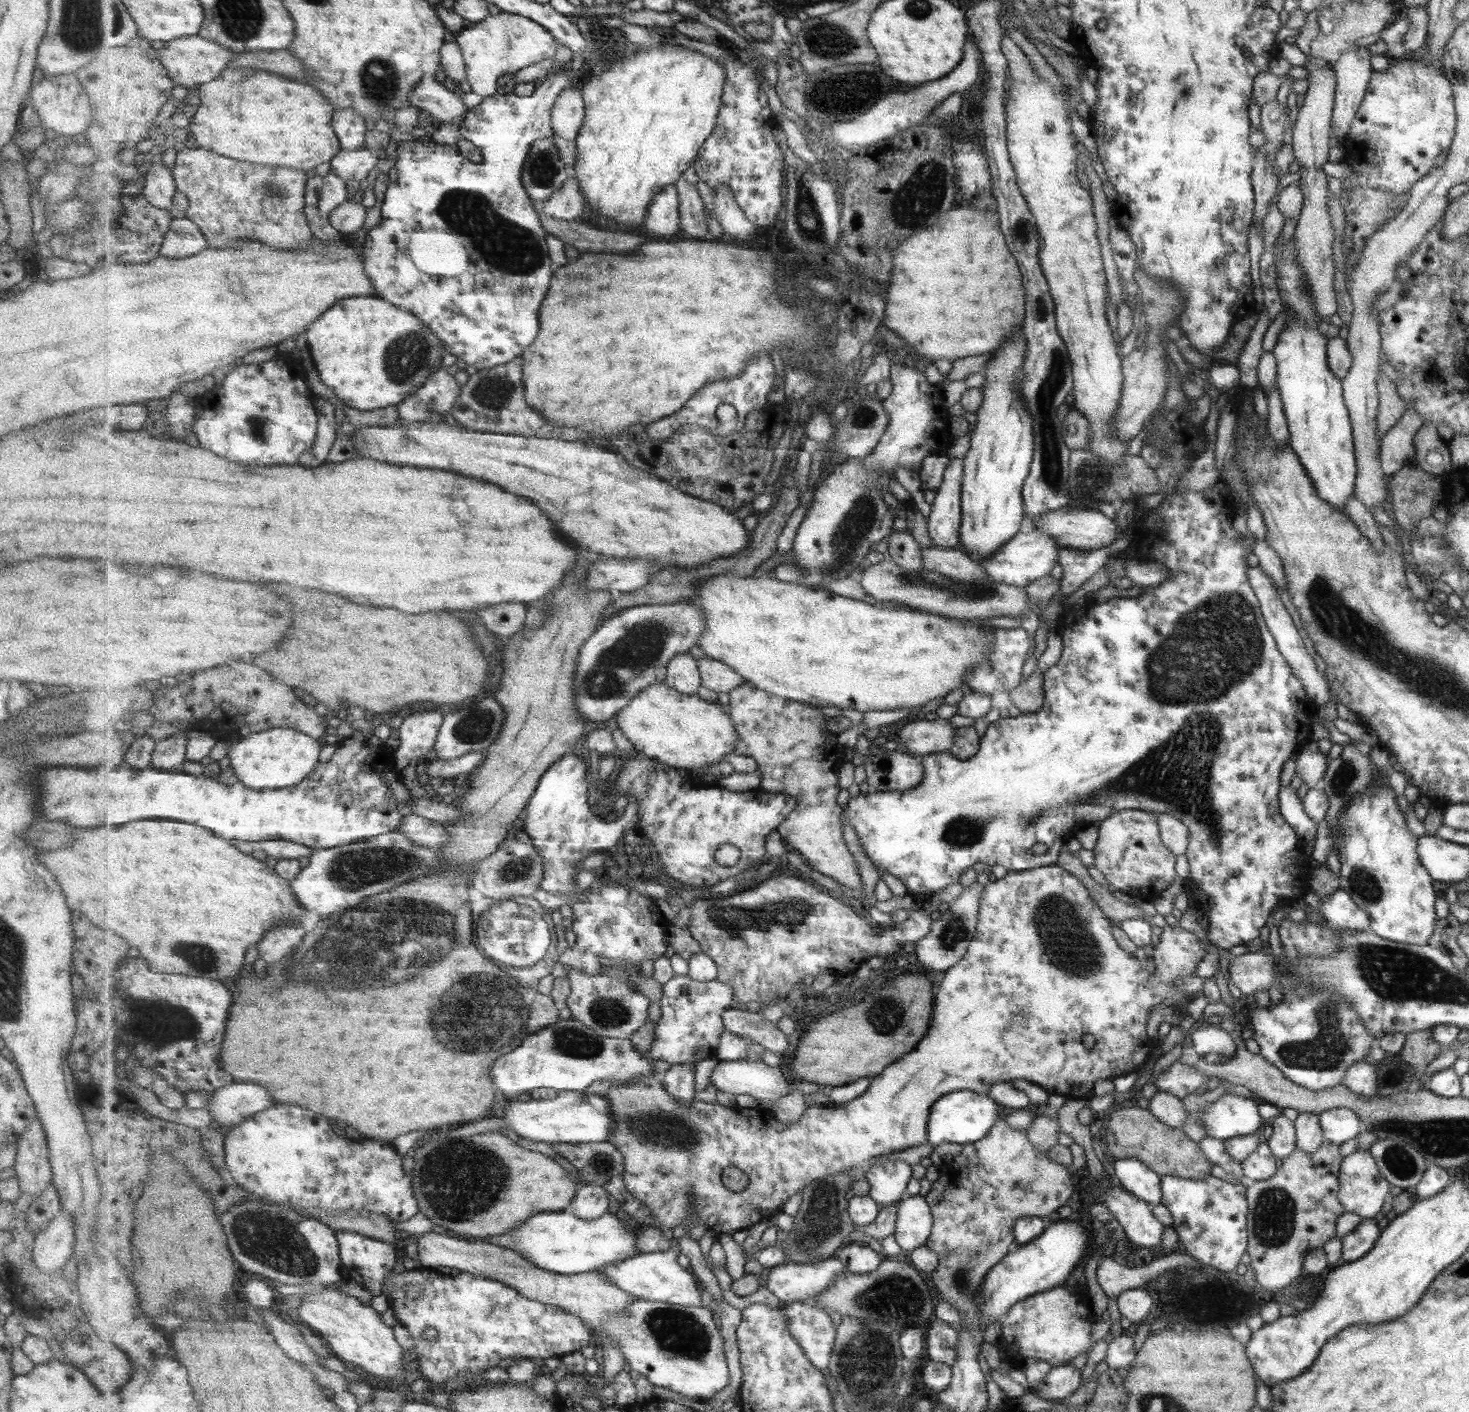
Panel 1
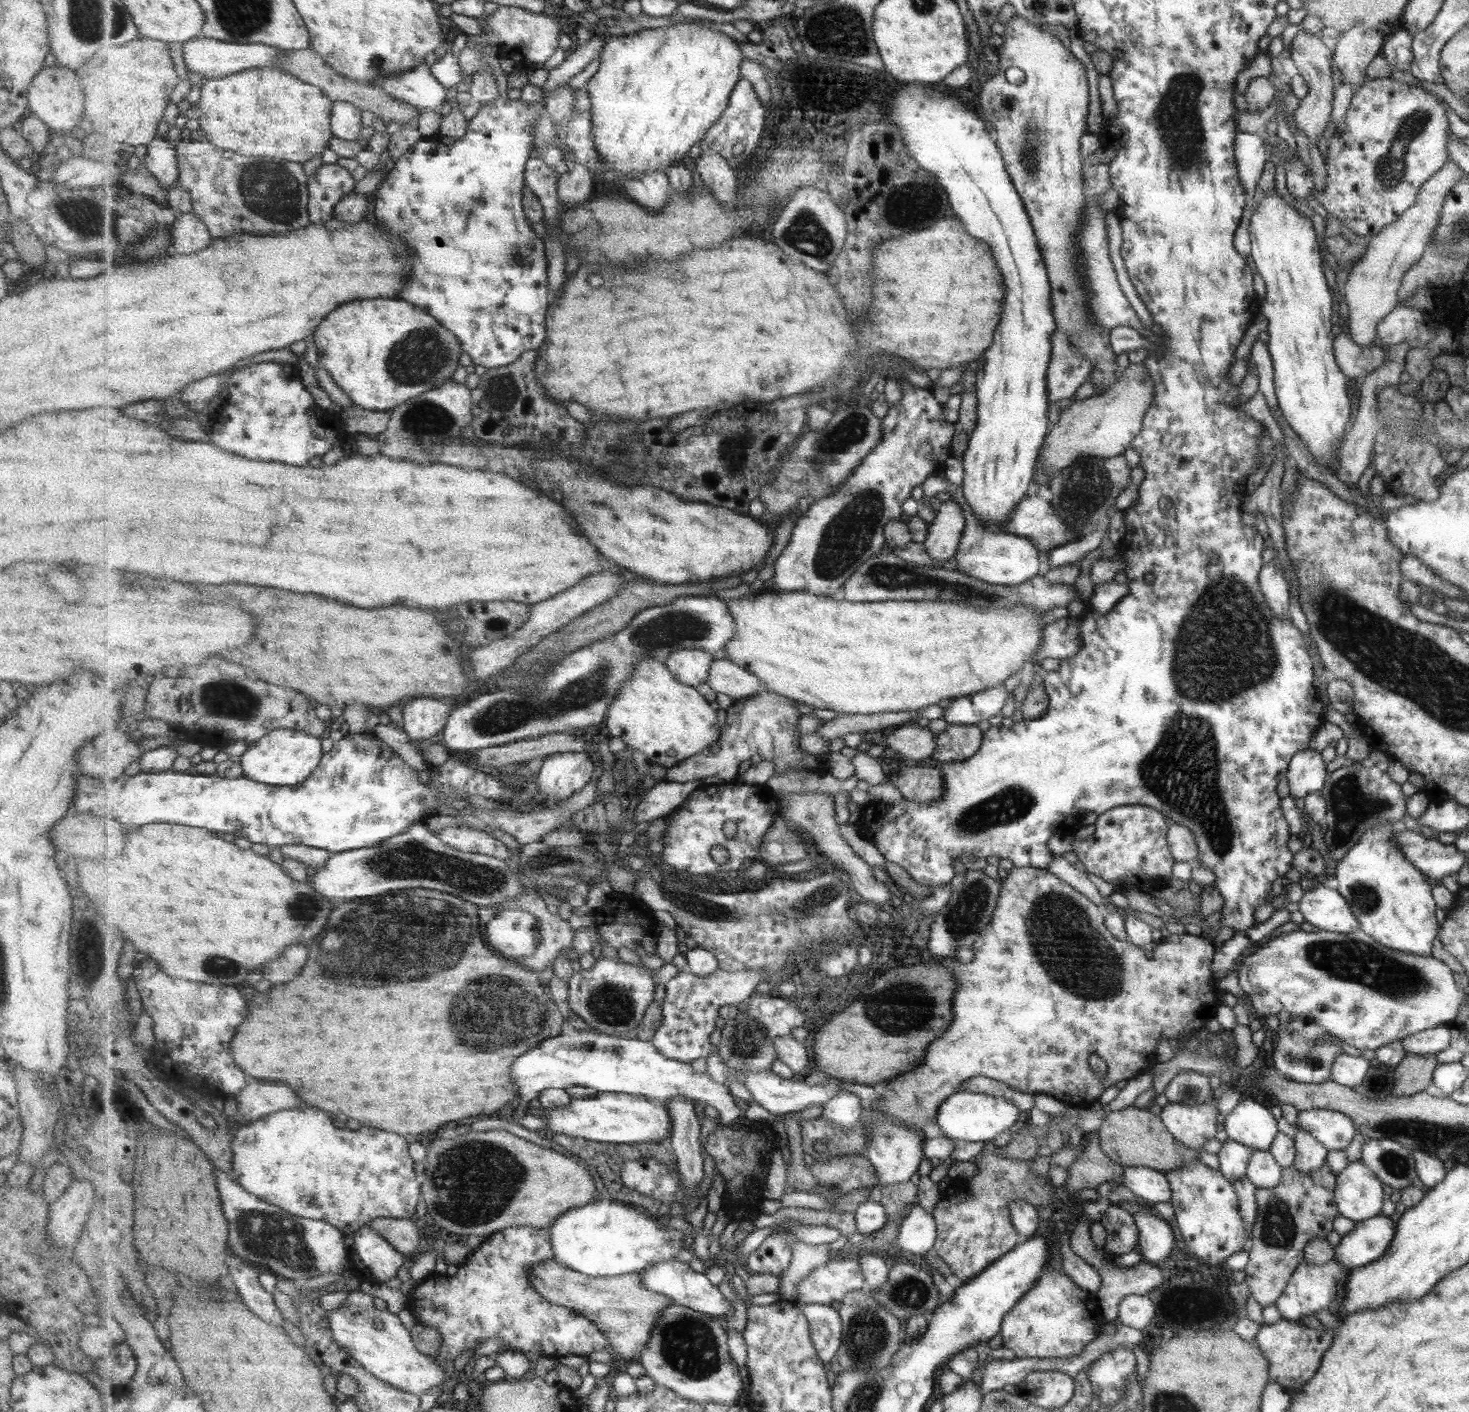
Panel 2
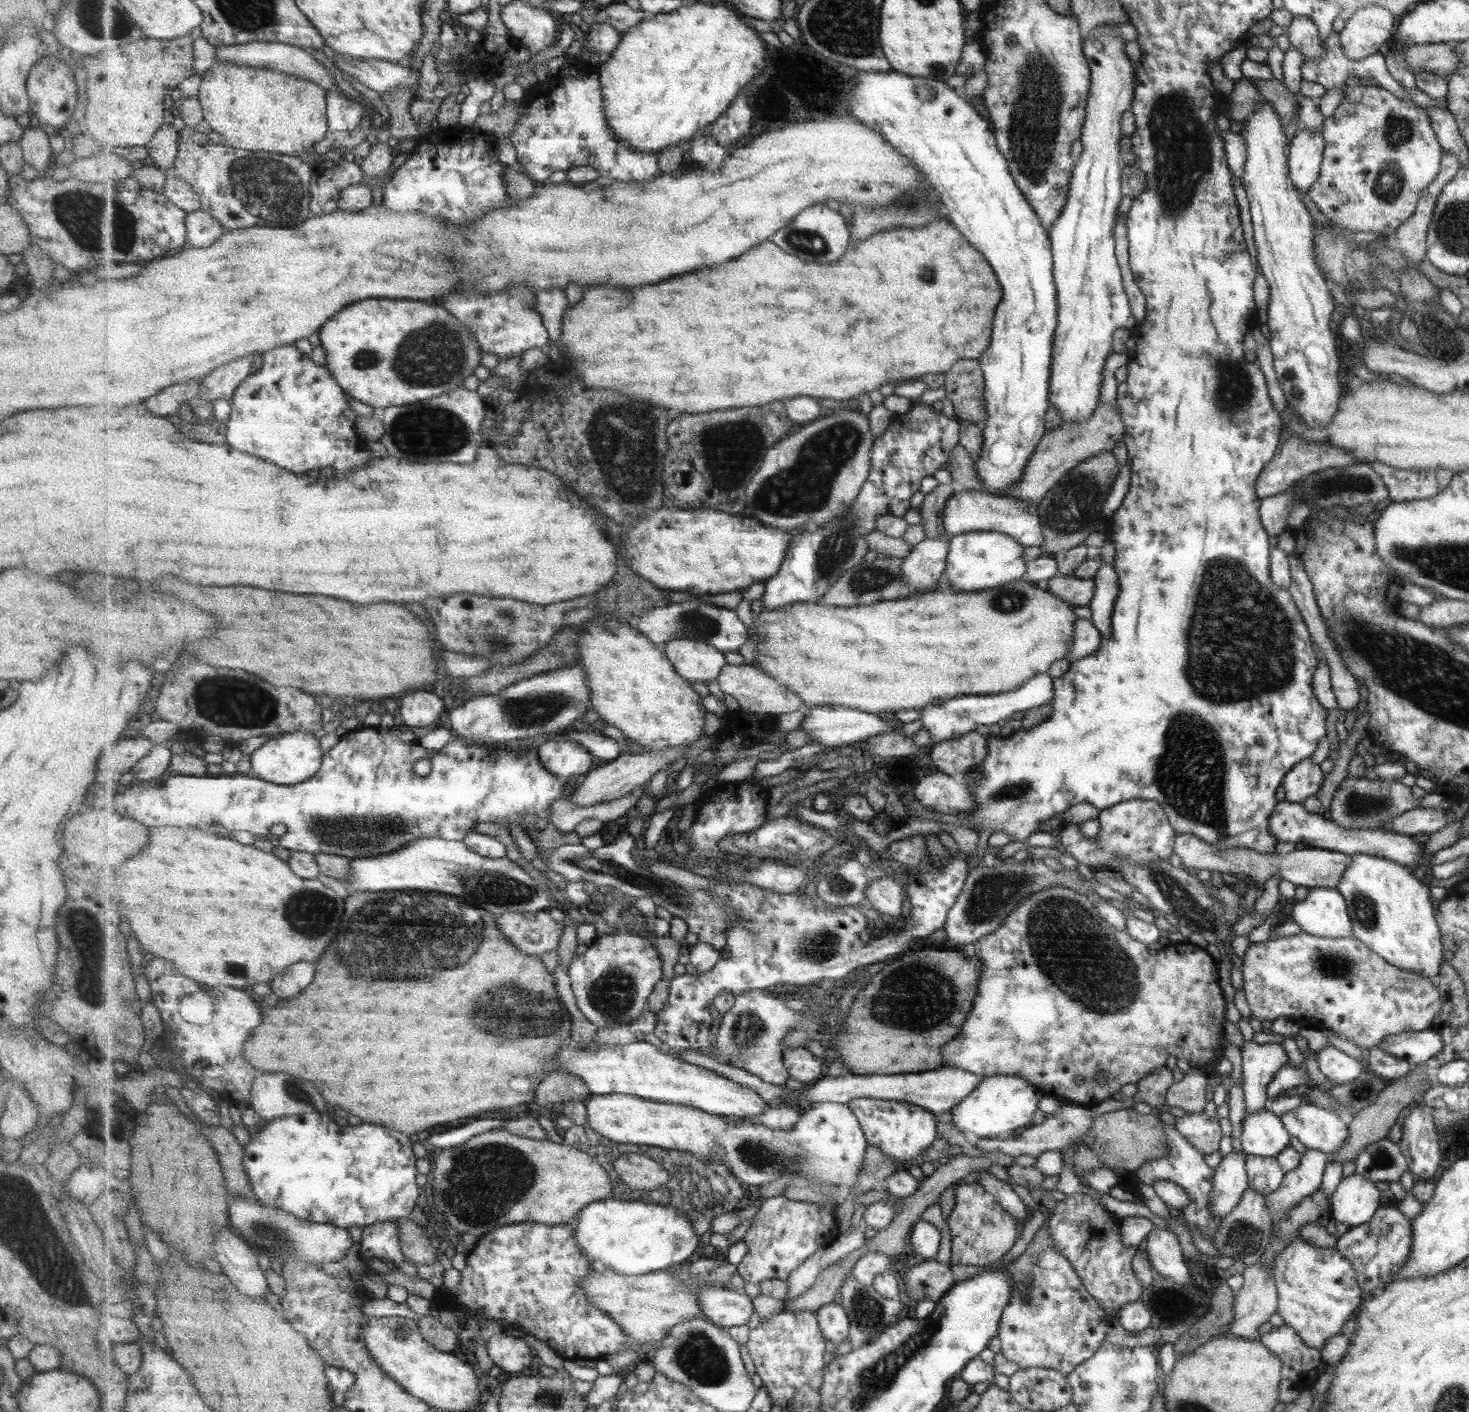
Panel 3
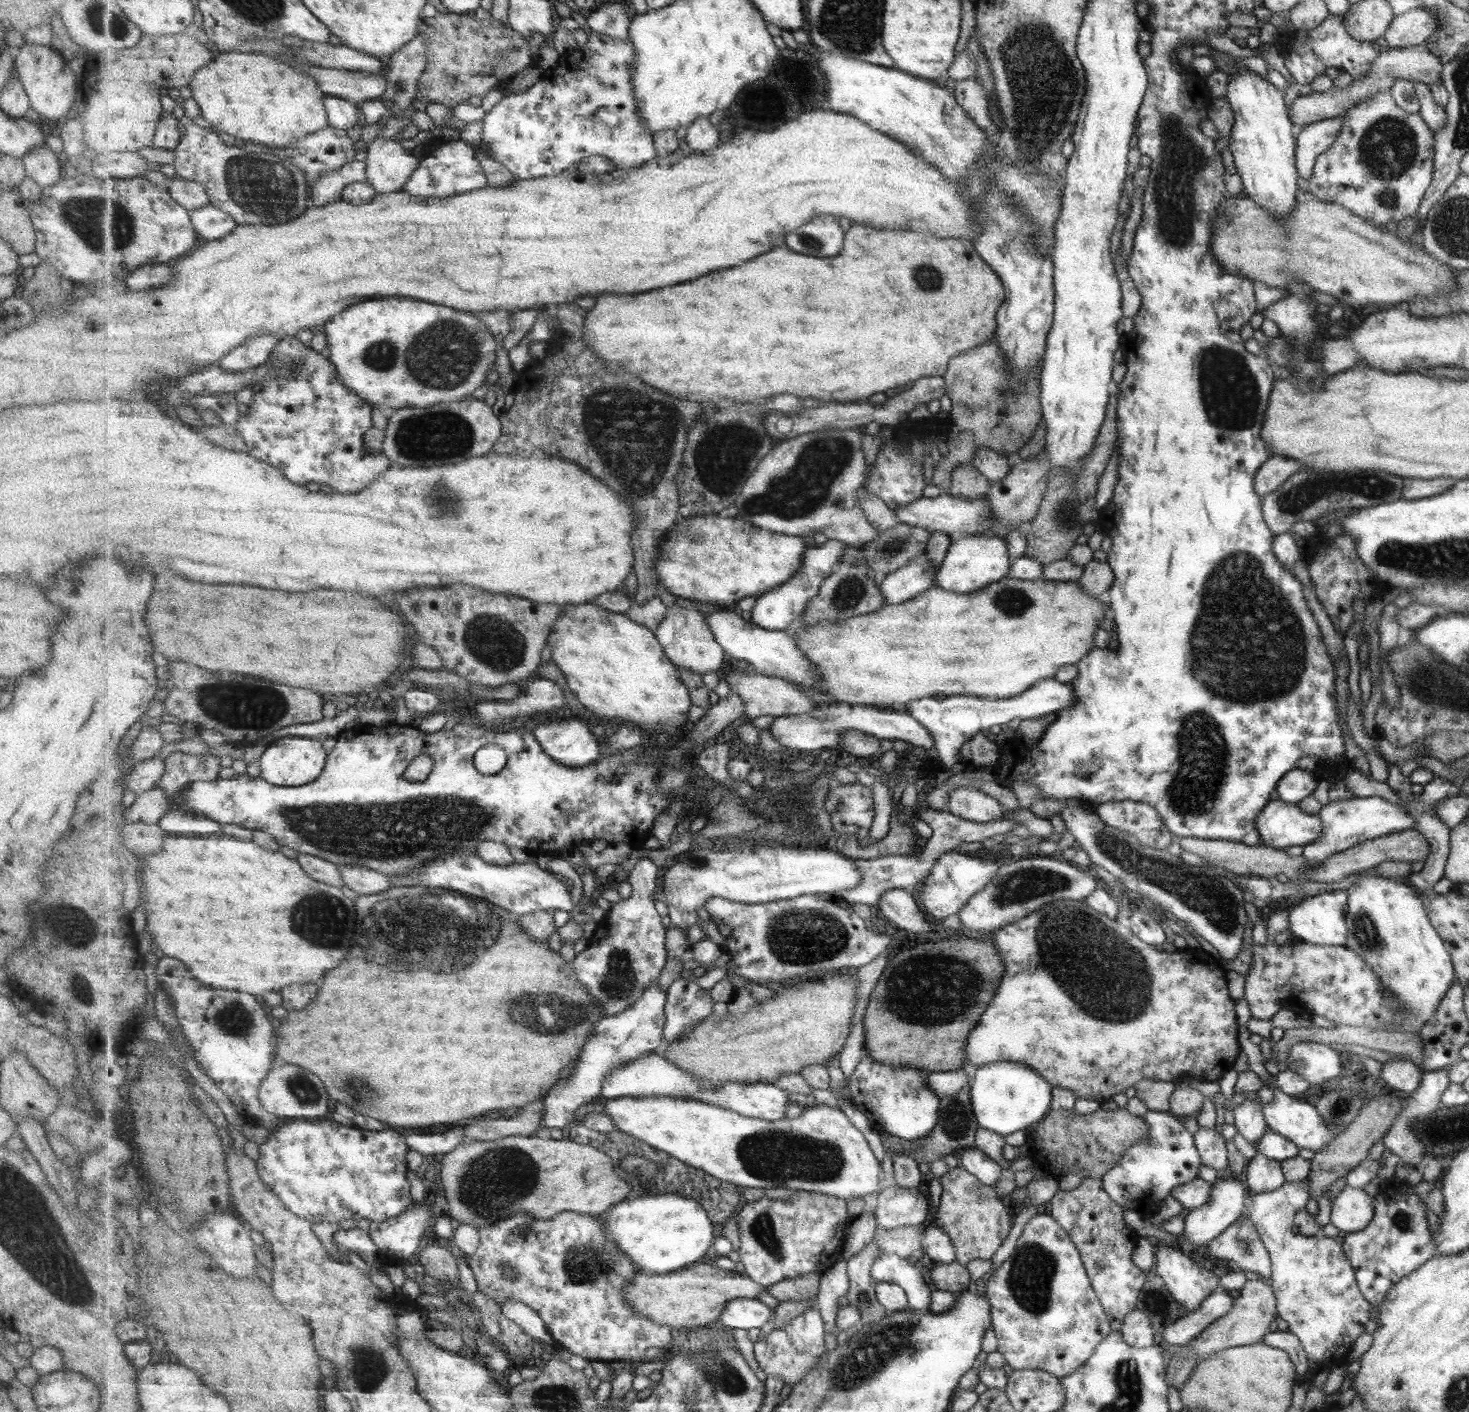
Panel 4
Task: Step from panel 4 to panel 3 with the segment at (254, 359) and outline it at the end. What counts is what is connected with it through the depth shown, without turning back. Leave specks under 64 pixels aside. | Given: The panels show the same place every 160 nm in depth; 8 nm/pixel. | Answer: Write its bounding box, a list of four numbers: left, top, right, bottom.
[198,353,262,406]

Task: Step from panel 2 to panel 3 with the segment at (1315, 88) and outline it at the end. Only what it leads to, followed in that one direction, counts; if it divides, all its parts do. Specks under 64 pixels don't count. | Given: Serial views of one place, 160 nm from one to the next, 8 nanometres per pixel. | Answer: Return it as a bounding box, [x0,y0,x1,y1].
[1286,15,1324,62]

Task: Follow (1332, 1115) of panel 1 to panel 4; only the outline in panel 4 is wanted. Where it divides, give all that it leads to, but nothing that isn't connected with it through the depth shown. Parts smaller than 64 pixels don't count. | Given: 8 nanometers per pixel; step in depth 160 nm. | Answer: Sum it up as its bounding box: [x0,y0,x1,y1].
[1261,1089,1335,1151]

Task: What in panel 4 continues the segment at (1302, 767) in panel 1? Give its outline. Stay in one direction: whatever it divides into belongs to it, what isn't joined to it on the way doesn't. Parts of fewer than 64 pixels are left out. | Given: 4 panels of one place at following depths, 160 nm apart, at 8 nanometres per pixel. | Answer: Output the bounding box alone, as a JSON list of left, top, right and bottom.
[1277,767,1315,804]

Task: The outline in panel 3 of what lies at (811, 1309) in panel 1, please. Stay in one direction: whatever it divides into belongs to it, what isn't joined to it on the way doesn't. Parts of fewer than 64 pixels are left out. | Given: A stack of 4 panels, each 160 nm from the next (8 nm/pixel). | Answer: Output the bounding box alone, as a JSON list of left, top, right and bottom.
[815,1303,851,1346]

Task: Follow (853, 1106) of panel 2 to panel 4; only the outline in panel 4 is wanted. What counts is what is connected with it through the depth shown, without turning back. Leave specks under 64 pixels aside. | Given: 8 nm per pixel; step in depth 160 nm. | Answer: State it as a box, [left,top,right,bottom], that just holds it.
[604,1096,883,1201]

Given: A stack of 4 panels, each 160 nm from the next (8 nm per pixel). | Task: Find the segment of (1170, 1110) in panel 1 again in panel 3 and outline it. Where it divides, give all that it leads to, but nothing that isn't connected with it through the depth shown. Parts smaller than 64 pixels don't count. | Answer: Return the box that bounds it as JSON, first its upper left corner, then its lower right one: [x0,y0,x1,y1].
[1171,1102,1228,1155]

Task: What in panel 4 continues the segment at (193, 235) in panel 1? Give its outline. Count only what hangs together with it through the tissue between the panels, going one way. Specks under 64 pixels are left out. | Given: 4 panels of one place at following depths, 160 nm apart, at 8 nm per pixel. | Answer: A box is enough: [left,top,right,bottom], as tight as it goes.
[190,204,239,242]

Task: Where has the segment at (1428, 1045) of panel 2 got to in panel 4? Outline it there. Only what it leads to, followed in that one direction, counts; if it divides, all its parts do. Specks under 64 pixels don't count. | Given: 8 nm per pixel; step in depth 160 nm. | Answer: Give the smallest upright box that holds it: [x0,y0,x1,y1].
[1271,1025,1421,1067]

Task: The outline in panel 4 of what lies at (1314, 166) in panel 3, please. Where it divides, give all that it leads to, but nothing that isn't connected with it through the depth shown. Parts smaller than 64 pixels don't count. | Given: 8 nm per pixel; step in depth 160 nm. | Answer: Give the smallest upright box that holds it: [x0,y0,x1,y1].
[1295,114,1345,180]

